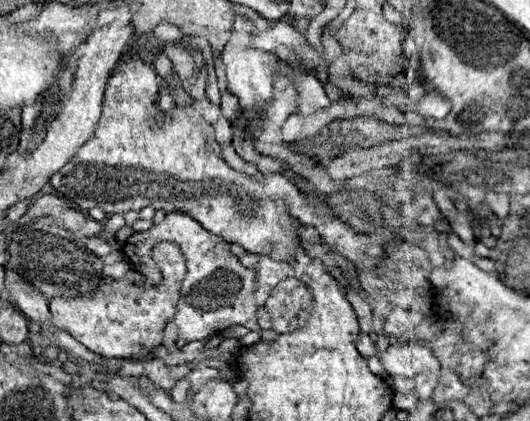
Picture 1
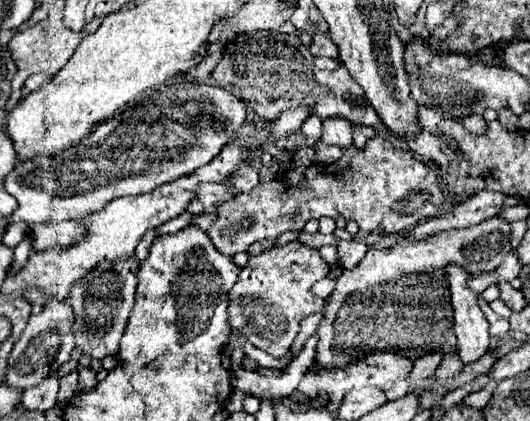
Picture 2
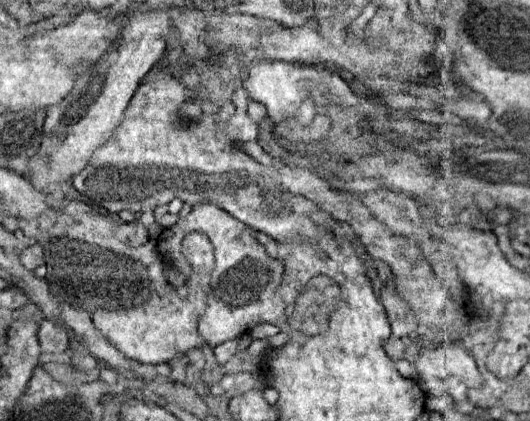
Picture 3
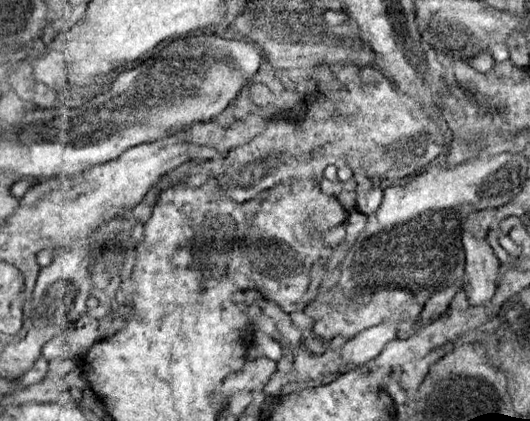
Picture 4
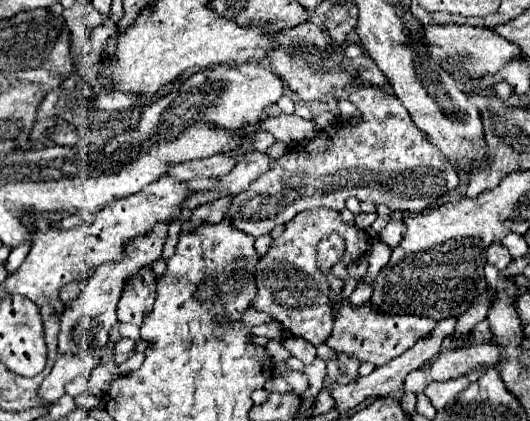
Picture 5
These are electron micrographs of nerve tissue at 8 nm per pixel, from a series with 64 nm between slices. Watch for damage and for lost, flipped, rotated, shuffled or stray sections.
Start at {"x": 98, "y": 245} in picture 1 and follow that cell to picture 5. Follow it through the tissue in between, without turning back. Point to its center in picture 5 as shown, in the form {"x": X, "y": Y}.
{"x": 379, "y": 254}

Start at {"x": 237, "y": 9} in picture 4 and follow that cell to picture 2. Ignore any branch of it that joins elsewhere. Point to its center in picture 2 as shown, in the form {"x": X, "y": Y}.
{"x": 266, "y": 12}

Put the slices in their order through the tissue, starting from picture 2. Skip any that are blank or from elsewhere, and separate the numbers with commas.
2, 4, 5, 3, 1

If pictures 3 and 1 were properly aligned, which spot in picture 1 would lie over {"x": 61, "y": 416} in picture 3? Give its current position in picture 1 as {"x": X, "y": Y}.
{"x": 23, "y": 408}

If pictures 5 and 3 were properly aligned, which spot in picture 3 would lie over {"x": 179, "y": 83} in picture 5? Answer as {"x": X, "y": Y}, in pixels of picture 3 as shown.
{"x": 350, "y": 83}

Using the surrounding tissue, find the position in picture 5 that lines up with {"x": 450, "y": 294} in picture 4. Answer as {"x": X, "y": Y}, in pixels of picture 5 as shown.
{"x": 473, "y": 323}

